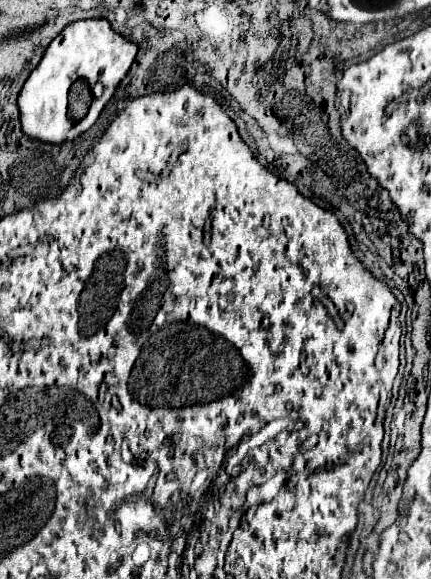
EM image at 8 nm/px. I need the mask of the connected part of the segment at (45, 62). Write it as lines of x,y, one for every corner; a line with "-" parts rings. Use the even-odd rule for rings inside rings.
103,17
99,19
83,19
83,21
75,21
75,23
69,23
51,43
49,47
45,49
39,65
31,71
29,79
25,81
21,93
19,93
19,113
21,113
21,127
25,131
25,135
33,137
33,139
39,139
39,141
45,141
45,143
63,143
63,141
69,141
69,139
75,139
77,135
85,133
99,117
101,109
105,107
105,103
113,97
117,85
121,83
121,79
127,75
129,67
133,65
135,61
135,53
137,53
137,45
129,39
125,39
123,35
119,35
117,31
113,31
111,23
-
77,79
87,79
91,91
93,93
93,101
91,101
91,107
87,111
87,115
79,121
79,123
73,123
67,115
67,93
69,93
69,87
73,81
-
103,87
101,93
97,93
97,89

